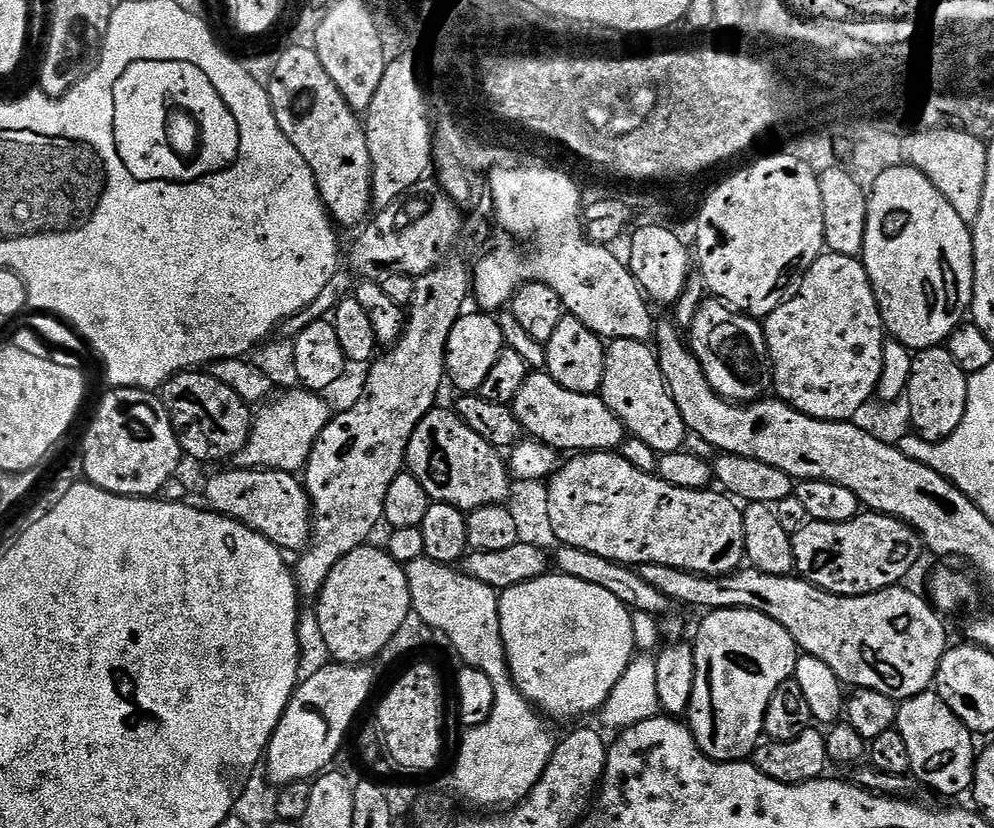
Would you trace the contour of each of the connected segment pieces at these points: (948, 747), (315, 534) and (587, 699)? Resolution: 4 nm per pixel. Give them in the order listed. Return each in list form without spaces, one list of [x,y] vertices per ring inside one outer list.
[[[929,690],[903,701],[896,713],[895,727],[906,742],[912,763],[911,775],[925,788],[944,796],[956,796],[971,789],[978,755],[977,749],[972,749],[974,736],[935,691]]]
[[[446,267],[434,268],[415,281],[412,303],[406,312],[406,323],[394,346],[389,347],[385,351],[389,352],[384,357],[381,355],[369,367],[365,389],[358,402],[350,410],[337,412],[327,421],[313,444],[308,463],[302,469],[302,483],[308,489],[314,527],[310,532],[309,548],[301,554],[300,561],[294,564],[296,586],[301,597],[319,596],[330,570],[334,570],[334,566],[346,558],[346,554],[361,547],[367,541],[364,539],[375,530],[376,523],[385,519],[384,499],[394,478],[405,471],[410,438],[418,422],[422,422],[425,414],[432,411],[437,403],[440,383],[446,380],[444,355],[448,349],[450,330],[454,330],[454,322],[458,322],[465,311],[464,299],[470,296],[469,273],[464,273],[460,268]]]
[[[545,574],[534,578],[530,582],[522,582],[513,588],[503,589],[499,593],[500,601],[500,638],[504,644],[504,656],[508,659],[508,674],[516,682],[516,688],[526,697],[528,703],[535,706],[545,717],[553,716],[556,720],[576,720],[579,716],[588,716],[599,713],[600,709],[610,698],[630,666],[634,653],[637,651],[635,642],[634,626],[632,625],[633,613],[610,590],[602,590],[602,586],[590,586],[590,582],[578,582],[578,578],[561,576],[559,574]]]

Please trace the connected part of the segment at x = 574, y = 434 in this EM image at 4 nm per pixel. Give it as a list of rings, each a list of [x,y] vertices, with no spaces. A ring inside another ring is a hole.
[[[536,370],[526,378],[510,407],[521,429],[532,435],[529,437],[561,453],[568,452],[564,454],[583,454],[615,449],[625,435],[626,428],[621,417],[619,420],[612,413],[611,406],[603,398],[600,394],[583,396],[580,392],[566,390],[547,371]]]

